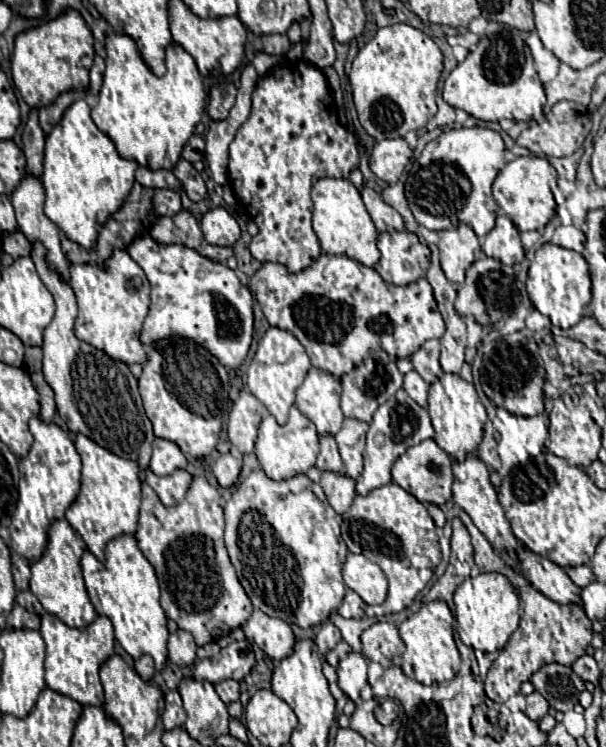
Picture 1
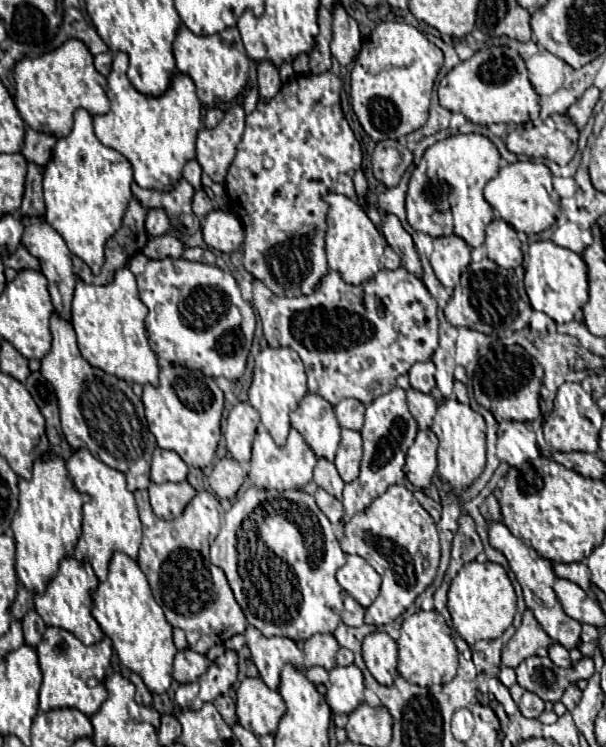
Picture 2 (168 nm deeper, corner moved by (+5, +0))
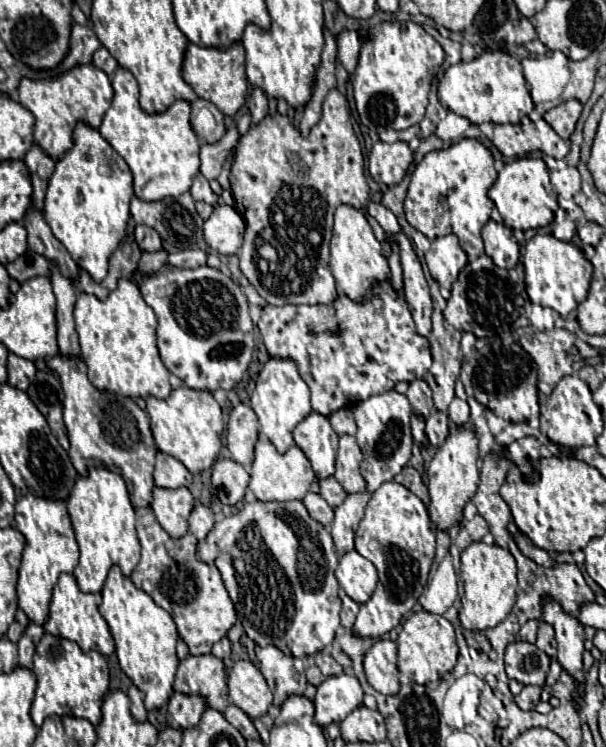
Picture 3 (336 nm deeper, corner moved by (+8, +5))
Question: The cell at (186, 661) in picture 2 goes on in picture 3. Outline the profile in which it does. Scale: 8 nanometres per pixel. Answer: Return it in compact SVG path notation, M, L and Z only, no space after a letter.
M212 654L186 656L180 660L174 680L174 690L184 694L206 694L208 706L216 710L226 708L226 684L224 664Z

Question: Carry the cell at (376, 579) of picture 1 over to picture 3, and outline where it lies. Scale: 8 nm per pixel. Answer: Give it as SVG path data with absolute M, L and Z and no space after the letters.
M354 549L340 558L340 564L336 568L336 578L344 588L344 592L358 604L364 604L372 596L378 584L374 564L368 562Z

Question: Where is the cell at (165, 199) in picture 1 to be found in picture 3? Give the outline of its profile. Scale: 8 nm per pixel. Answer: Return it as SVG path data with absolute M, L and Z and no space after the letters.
M138 224L136 230L134 230L134 236L136 236L136 242L140 244L142 250L160 250L162 248L162 240L160 240L160 234L150 228L150 226L144 226L144 224Z

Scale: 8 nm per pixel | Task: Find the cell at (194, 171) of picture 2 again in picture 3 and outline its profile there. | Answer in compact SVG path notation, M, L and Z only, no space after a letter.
M198 172L198 174L196 174L196 178L194 178L194 184L192 184L190 192L192 192L194 200L210 202L212 206L214 206L214 204L216 204L216 200L218 200L218 196L212 192L212 188L208 186L208 180L202 176L202 172Z

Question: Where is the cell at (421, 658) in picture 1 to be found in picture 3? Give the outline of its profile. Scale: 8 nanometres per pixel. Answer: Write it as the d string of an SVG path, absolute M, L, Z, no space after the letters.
M426 610L414 612L402 624L396 644L398 644L398 670L418 684L432 682L434 678L440 680L456 666L456 656L458 656L456 636L452 624L444 616L436 616Z

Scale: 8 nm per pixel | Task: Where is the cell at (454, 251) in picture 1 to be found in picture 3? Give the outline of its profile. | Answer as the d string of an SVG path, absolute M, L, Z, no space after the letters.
M454 234L432 240L430 250L426 252L426 264L432 278L440 284L440 288L446 290L450 290L452 282L458 278L466 262L466 252L460 248L458 238Z

